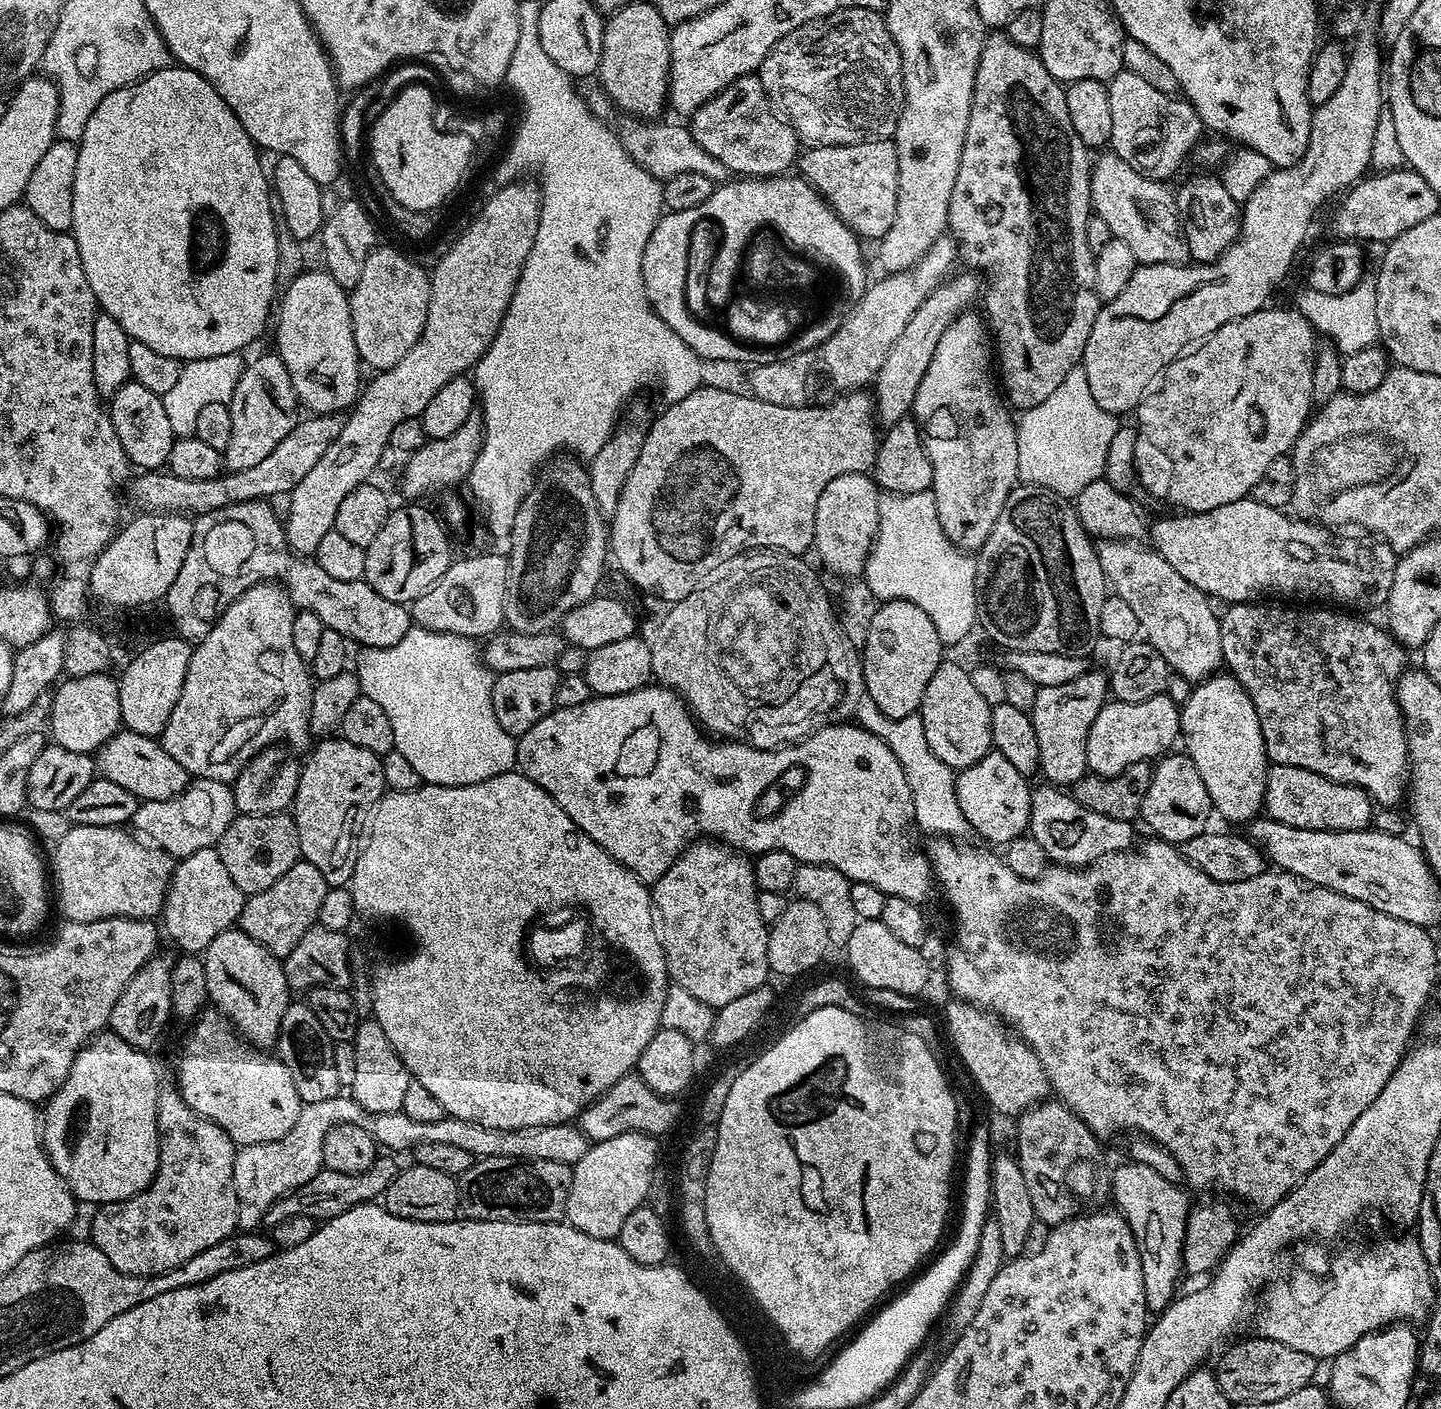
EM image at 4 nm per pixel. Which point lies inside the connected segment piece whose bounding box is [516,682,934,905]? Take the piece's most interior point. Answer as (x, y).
(634, 772)

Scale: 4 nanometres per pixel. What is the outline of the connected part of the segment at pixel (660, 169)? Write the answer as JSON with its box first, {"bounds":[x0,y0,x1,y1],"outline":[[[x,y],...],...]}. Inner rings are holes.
{"bounds":[618,118,730,182],"outline":[[[624,118],[618,127],[618,135],[622,146],[630,154],[642,170],[646,170],[656,180],[661,182],[674,178],[674,174],[706,174],[713,182],[724,182],[729,179],[730,173],[714,154],[706,154],[698,142],[694,142],[691,131],[680,124],[660,124],[639,118]]]}

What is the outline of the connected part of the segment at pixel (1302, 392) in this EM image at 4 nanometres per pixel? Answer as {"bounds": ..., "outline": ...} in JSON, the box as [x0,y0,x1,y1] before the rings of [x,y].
{"bounds":[1134,306,1318,514],"outline":[[[1265,306],[1259,308],[1254,314],[1246,314],[1234,322],[1226,322],[1226,326],[1214,330],[1214,334],[1209,336],[1199,346],[1193,347],[1191,350],[1177,356],[1164,369],[1162,373],[1163,379],[1159,381],[1159,384],[1161,383],[1160,389],[1157,392],[1155,390],[1149,391],[1144,399],[1141,400],[1139,408],[1135,409],[1134,417],[1136,416],[1137,420],[1135,423],[1142,433],[1143,439],[1145,436],[1156,447],[1144,448],[1144,446],[1138,446],[1136,448],[1134,454],[1136,476],[1139,485],[1141,486],[1142,484],[1154,497],[1178,506],[1180,508],[1177,509],[1183,510],[1188,514],[1209,512],[1218,506],[1226,506],[1226,502],[1238,502],[1251,493],[1252,488],[1262,478],[1262,474],[1266,474],[1270,462],[1274,462],[1274,458],[1288,456],[1296,445],[1296,440],[1300,437],[1300,431],[1304,429],[1304,425],[1308,423],[1314,412],[1314,404],[1312,408],[1312,403],[1314,403],[1312,387],[1314,386],[1314,362],[1316,361],[1316,353],[1318,351],[1318,343],[1316,344],[1318,333],[1295,307],[1272,307]]]}

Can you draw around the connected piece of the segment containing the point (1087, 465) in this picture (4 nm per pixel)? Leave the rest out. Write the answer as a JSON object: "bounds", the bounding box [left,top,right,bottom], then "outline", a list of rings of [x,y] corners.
{"bounds":[1016,366,1122,498],"outline":[[[1078,366],[1066,374],[1066,379],[1059,384],[1058,390],[1033,408],[1023,409],[1016,420],[1018,434],[1018,477],[1025,484],[1037,484],[1043,488],[1052,488],[1058,495],[1074,498],[1090,482],[1094,482],[1098,474],[1104,471],[1104,456],[1108,455],[1110,442],[1114,434],[1122,427],[1117,413],[1102,410],[1098,402],[1094,402],[1094,394],[1090,394],[1090,382],[1086,382],[1086,370]]]}

